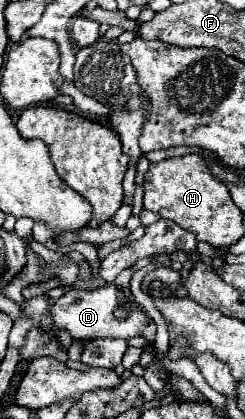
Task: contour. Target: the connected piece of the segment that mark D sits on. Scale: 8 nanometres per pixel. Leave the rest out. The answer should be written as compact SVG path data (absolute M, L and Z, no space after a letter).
M109 284L103 288L97 288L93 292L81 292L81 290L71 290L67 294L63 294L57 304L51 308L51 318L55 322L55 328L63 328L71 334L71 338L75 340L85 340L85 338L131 338L131 336L139 336L141 330L147 326L147 314L141 312L139 308L135 308L133 304L127 306L125 310L129 312L127 320L117 320L113 316L113 310L119 306L119 286L117 284Z

